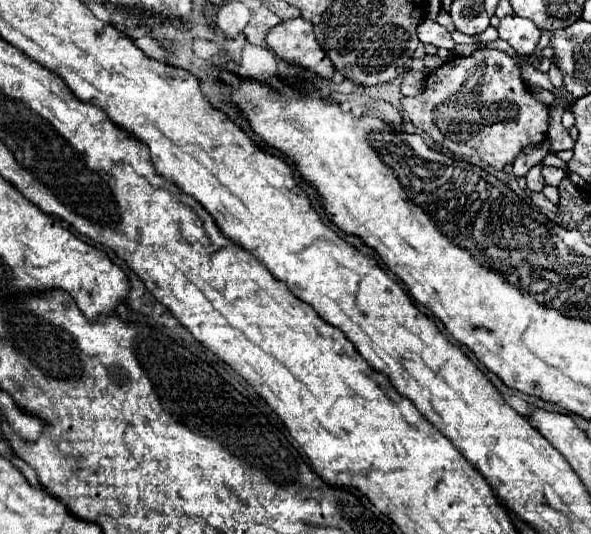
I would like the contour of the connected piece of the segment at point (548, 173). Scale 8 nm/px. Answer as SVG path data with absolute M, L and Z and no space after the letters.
M544 167L542 175L546 179L546 185L560 185L560 181L562 181L562 177L566 173L562 169L558 169L558 167Z

